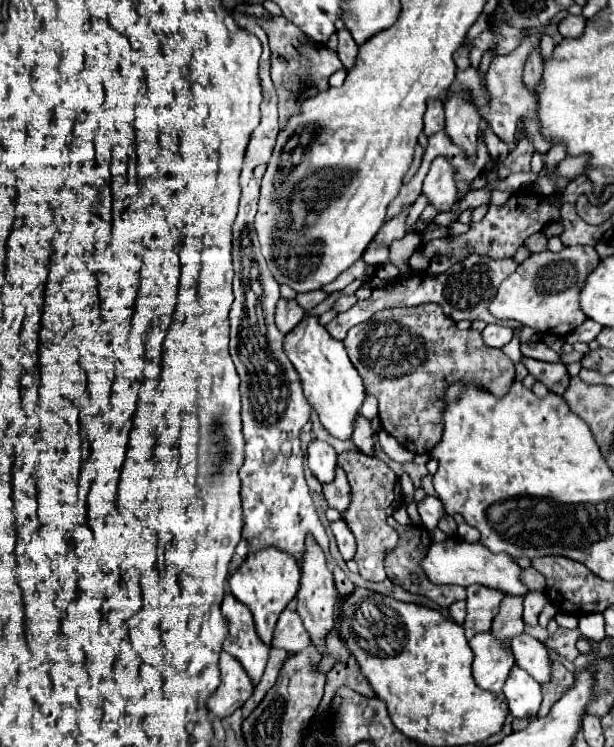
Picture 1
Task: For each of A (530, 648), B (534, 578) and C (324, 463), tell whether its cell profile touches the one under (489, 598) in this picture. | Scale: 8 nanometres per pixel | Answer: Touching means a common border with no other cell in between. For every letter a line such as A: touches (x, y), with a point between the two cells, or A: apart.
A: apart
B: apart
C: apart

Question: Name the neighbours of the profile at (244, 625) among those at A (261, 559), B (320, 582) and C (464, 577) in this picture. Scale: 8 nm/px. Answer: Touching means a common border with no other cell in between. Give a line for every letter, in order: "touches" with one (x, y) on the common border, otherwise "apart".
A: touches (252, 616)
B: apart
C: apart

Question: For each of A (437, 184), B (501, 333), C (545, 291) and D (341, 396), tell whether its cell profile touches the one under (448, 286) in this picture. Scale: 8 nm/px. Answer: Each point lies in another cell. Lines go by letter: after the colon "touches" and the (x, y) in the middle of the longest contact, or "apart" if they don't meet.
A: apart
B: touches (500, 324)
C: touches (494, 298)
D: touches (332, 335)

